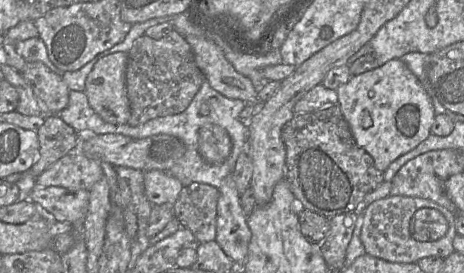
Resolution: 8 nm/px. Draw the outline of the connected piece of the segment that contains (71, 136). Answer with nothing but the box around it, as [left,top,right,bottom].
[30,115,79,177]

